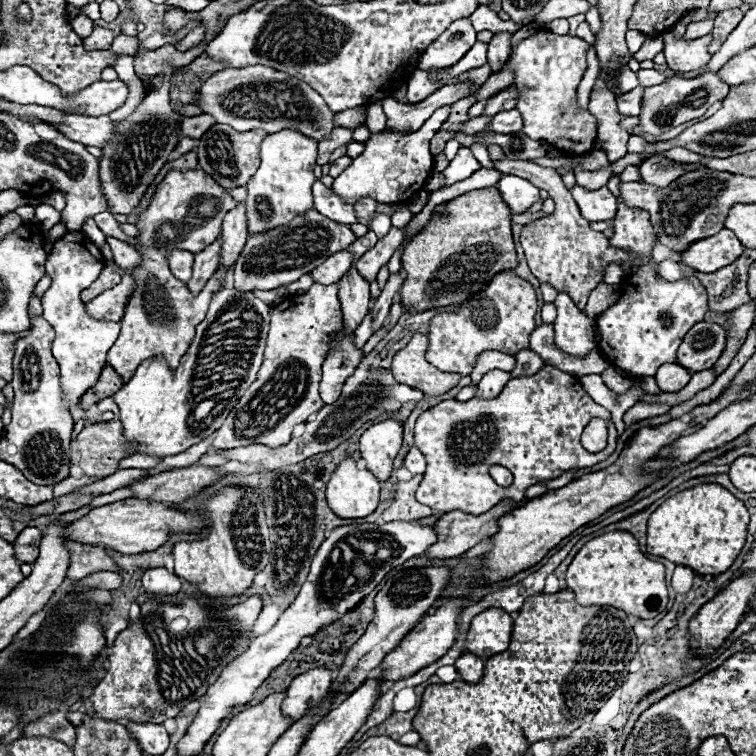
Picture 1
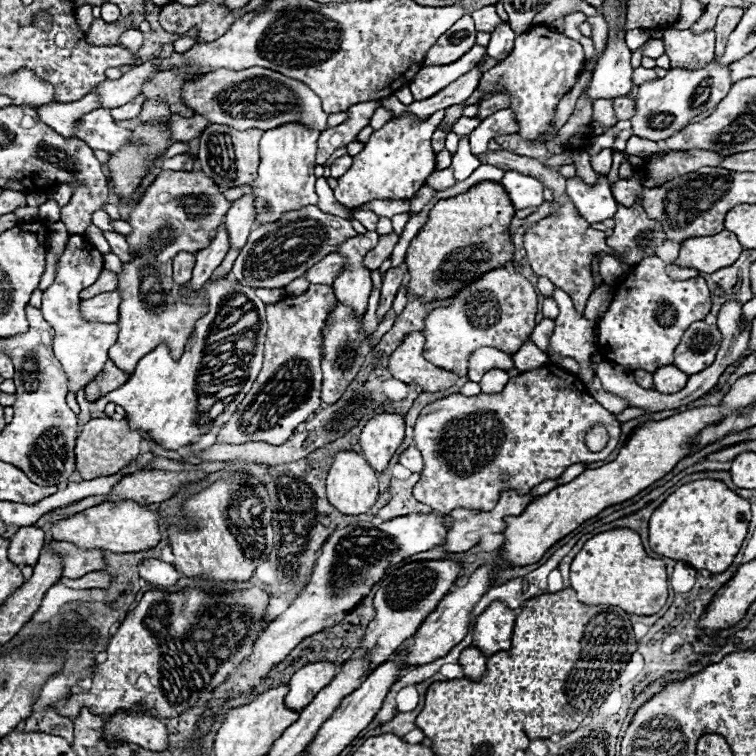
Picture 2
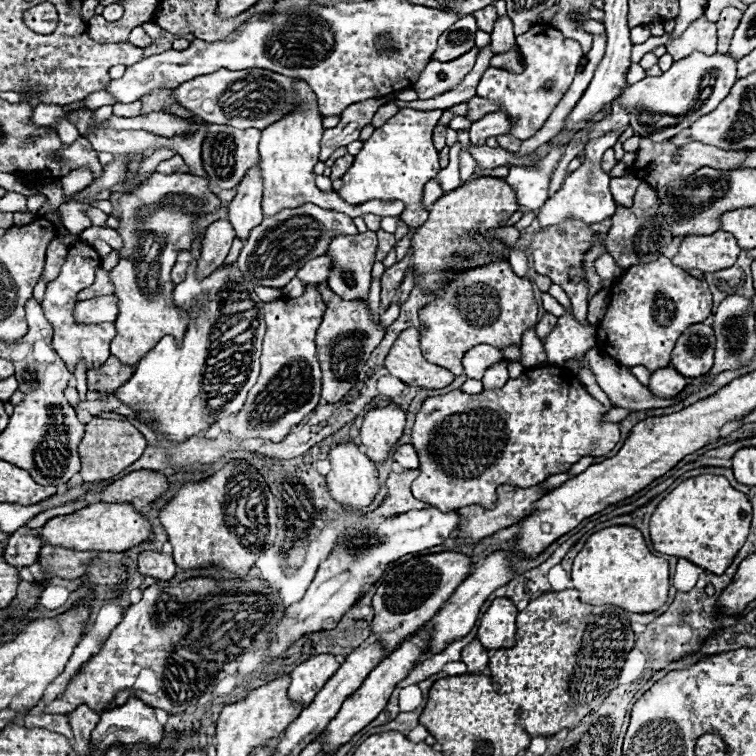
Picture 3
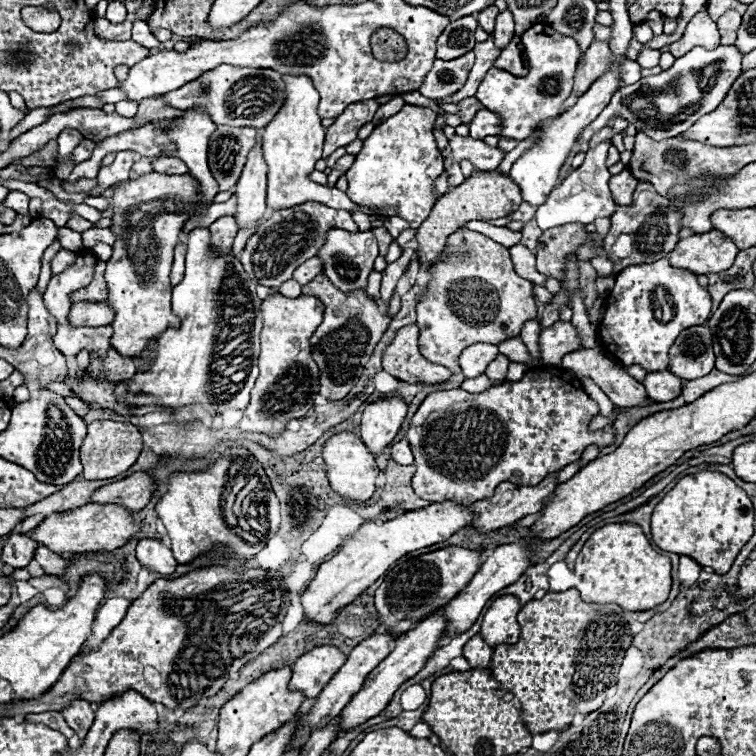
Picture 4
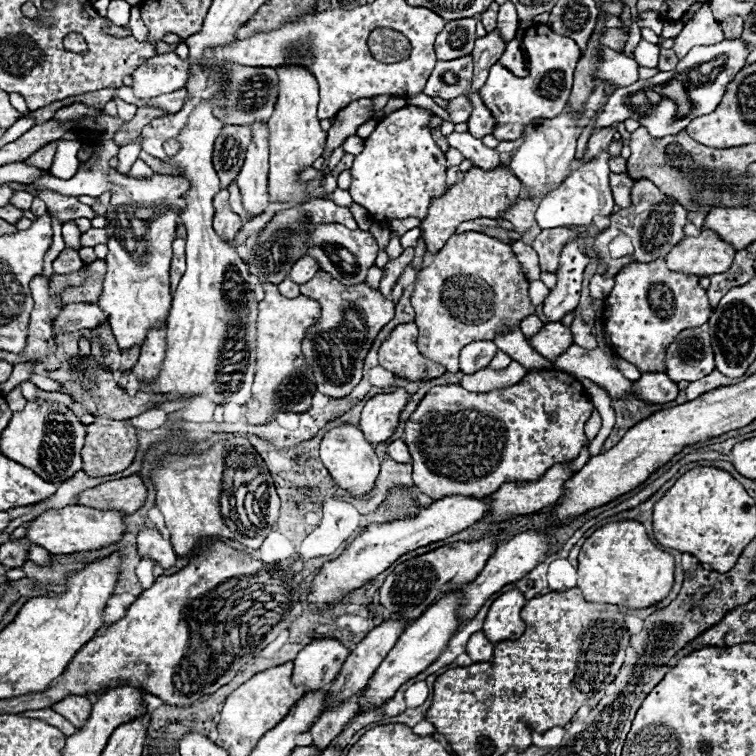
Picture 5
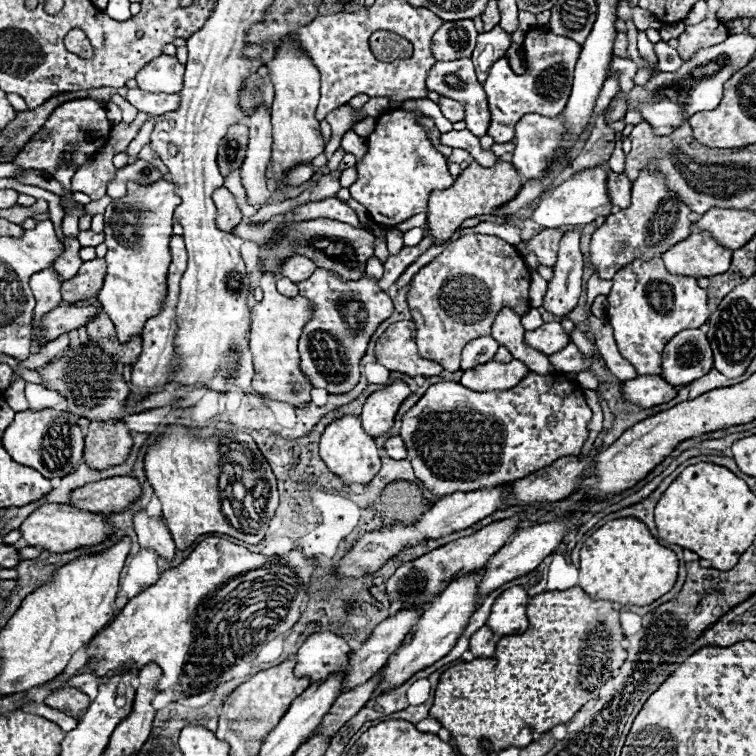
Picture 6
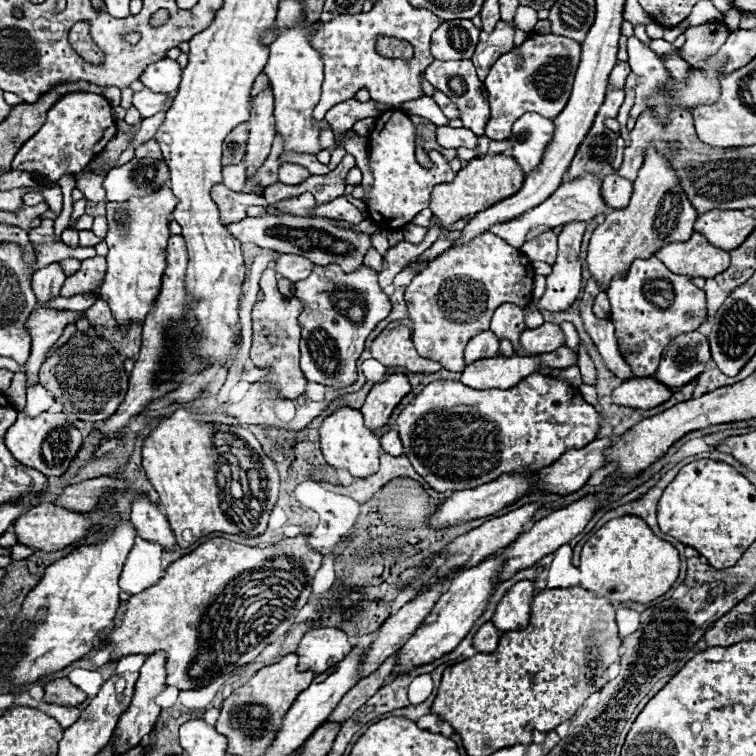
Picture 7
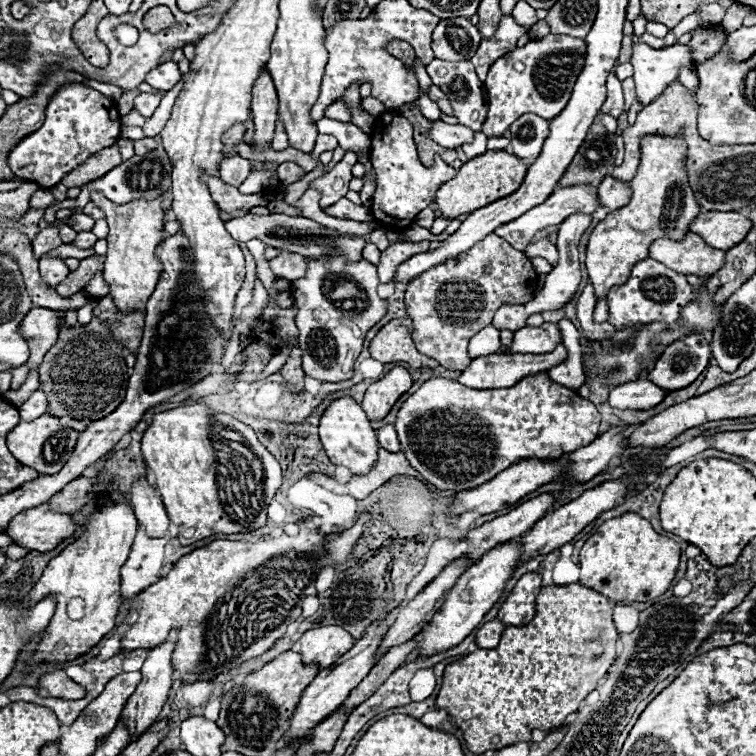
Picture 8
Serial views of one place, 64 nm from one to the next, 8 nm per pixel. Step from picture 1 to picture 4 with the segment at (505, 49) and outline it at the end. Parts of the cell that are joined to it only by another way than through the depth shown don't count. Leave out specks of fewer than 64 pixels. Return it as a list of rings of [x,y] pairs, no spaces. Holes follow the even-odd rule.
[[[510,10],[498,14],[496,28],[494,28],[492,36],[494,36],[494,44],[498,44],[500,50],[506,48],[512,42],[512,38],[514,38],[514,18],[512,18]]]

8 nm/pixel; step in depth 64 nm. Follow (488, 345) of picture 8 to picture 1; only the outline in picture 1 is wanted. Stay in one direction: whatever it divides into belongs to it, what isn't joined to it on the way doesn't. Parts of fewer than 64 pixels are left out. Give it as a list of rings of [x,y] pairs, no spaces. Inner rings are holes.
[[[488,350],[488,352],[482,352],[476,366],[474,366],[474,372],[470,374],[472,382],[480,382],[480,378],[490,372],[490,370],[504,370],[504,372],[512,372],[516,360],[514,356],[510,354],[504,354],[504,352],[496,352],[496,350]]]

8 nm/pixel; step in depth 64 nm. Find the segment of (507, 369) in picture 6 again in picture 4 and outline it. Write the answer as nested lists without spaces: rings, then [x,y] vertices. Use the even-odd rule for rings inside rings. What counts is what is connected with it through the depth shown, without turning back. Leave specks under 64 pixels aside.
[[[510,362],[510,366],[508,366],[508,374],[506,374],[506,380],[520,380],[520,378],[526,374],[526,370],[528,370],[526,364]],[[482,374],[482,376],[478,376],[478,378],[466,378],[460,388],[466,390],[466,392],[470,392],[470,394],[476,394],[476,392],[484,392],[484,390],[490,388],[490,386],[492,386],[490,380]]]

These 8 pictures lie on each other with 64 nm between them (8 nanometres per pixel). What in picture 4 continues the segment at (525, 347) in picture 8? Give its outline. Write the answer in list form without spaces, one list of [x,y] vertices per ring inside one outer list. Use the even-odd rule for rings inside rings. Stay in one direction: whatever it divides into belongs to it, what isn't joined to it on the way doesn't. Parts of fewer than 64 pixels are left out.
[[[556,322],[554,326],[540,332],[540,354],[546,366],[558,366],[562,356],[576,352],[578,348],[584,346],[572,322]]]

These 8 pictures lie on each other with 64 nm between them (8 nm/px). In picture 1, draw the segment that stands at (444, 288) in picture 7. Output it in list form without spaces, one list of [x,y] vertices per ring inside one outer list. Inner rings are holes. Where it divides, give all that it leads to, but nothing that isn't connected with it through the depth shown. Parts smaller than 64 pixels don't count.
[[[500,272],[494,280],[486,286],[486,290],[478,292],[474,298],[458,306],[458,314],[440,314],[430,322],[430,348],[426,352],[426,360],[438,366],[442,372],[458,372],[462,376],[470,376],[478,356],[486,350],[498,350],[504,354],[518,354],[522,348],[528,348],[528,336],[536,328],[536,292],[530,282],[518,278],[514,272]]]

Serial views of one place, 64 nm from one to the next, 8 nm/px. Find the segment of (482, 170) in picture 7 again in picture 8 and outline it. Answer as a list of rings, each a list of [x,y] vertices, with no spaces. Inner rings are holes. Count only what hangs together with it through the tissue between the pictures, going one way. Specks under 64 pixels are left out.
[[[488,150],[482,156],[476,156],[472,160],[468,160],[456,174],[456,178],[452,178],[450,182],[442,184],[436,190],[436,204],[438,210],[442,214],[442,218],[448,220],[456,220],[460,214],[470,214],[478,208],[484,208],[486,204],[492,204],[494,200],[500,200],[502,196],[510,196],[512,192],[516,192],[522,184],[526,176],[526,166],[522,164],[522,160],[518,156],[512,156],[504,150]]]

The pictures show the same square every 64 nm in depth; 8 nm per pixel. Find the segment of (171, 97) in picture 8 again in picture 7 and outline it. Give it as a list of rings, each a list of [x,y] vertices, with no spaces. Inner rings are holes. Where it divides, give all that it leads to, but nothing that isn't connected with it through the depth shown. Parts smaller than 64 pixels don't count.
[[[164,112],[154,114],[150,118],[144,118],[142,124],[140,124],[140,130],[136,134],[136,138],[132,140],[132,148],[136,150],[138,144],[144,144],[146,140],[152,140],[154,134],[156,134],[156,130],[158,130],[158,124],[162,124],[162,122],[164,122]]]

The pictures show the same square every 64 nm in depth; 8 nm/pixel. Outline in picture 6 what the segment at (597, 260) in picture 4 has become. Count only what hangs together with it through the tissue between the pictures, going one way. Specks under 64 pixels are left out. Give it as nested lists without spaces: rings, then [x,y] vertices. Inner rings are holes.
[[[580,230],[564,234],[558,250],[558,262],[554,266],[554,278],[548,284],[542,306],[554,316],[564,316],[576,308],[582,286],[584,258],[580,252]]]

